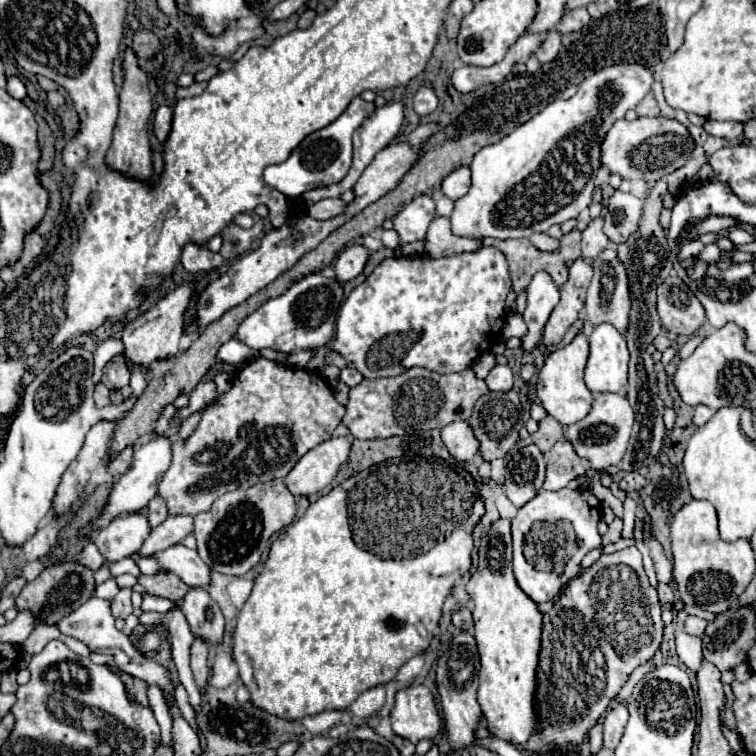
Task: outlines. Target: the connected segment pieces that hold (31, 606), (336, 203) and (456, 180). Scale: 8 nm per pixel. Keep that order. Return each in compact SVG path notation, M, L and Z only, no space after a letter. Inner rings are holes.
M73 560L45 568L33 582L29 582L21 594L15 600L17 610L31 610L39 622L45 624L57 624L63 616L67 616L69 612L73 612L75 608L79 608L83 602L87 602L93 596L95 590L95 580L93 580L93 570L85 568Z
M323 198L315 204L311 204L307 208L307 214L311 218L317 218L317 220L329 220L331 216L337 216L339 212L343 212L347 204L341 200L341 198Z
M467 166L453 170L441 184L441 192L453 202L463 198L469 192L469 188L471 188L471 172Z

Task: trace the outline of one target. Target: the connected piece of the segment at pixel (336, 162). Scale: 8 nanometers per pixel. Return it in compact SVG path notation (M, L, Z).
M353 98L351 104L345 108L345 112L337 120L333 120L329 126L309 134L291 152L291 156L285 162L275 164L275 166L267 166L265 168L265 182L289 198L299 198L309 188L339 182L351 166L351 150L353 150L351 148L351 136L359 128L359 124L365 120L365 116L369 116L373 112L373 108L375 106L371 102L365 102L361 98Z

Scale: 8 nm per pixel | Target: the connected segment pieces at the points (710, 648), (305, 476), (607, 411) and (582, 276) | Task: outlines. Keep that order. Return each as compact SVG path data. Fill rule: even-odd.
M751 606L743 608L729 608L727 612L719 614L715 622L711 622L703 636L703 658L711 664L715 664L721 672L733 670L737 664L745 660L743 652L747 652L755 638L755 612L751 612Z
M329 438L309 450L283 478L293 496L315 494L331 484L339 466L347 462L351 442L347 438Z
M593 394L593 404L589 414L575 422L565 426L563 438L573 444L577 456L585 458L591 468L601 470L617 464L627 448L627 440L631 436L631 426L633 426L633 410L621 394Z
M577 258L569 266L569 278L561 286L561 300L551 312L543 330L545 346L559 344L567 328L579 318L579 310L583 308L583 300L585 300L585 292L591 282L591 276L593 276L593 268L583 258Z

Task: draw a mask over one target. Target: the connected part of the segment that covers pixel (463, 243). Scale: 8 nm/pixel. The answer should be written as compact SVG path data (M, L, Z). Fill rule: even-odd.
M437 216L427 232L425 240L425 254L429 258L443 258L453 256L459 252L475 252L479 250L479 240L463 240L459 236L451 234L451 224L447 218Z

